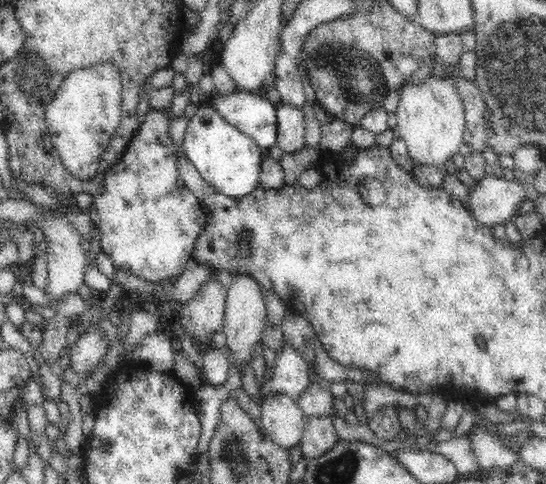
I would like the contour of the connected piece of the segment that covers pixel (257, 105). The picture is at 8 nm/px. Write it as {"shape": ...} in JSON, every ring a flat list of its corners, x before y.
{"shape":[[236,90,227,96,216,96,210,104,228,123,251,137,260,149,277,144,276,105,257,91]]}

